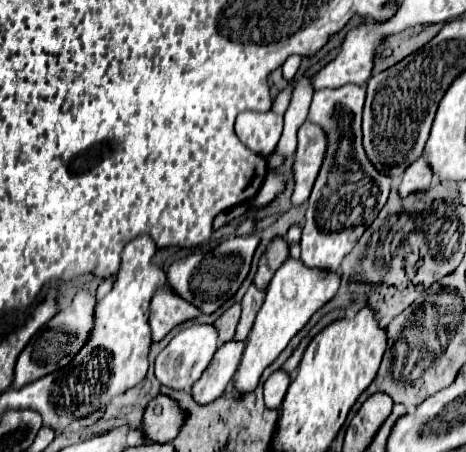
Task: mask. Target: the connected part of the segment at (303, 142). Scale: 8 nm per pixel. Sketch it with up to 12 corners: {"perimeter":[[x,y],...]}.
{"perimeter":[[300,126],[294,154],[292,206],[312,190],[324,160],[324,132]]}

